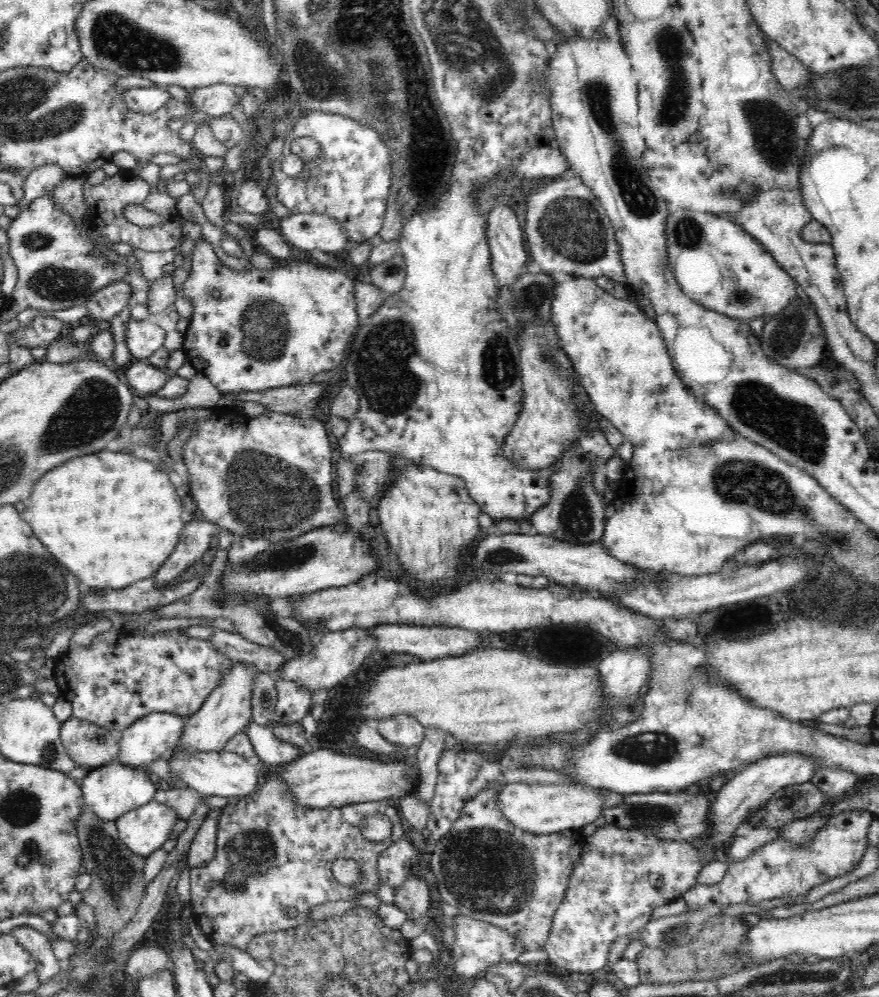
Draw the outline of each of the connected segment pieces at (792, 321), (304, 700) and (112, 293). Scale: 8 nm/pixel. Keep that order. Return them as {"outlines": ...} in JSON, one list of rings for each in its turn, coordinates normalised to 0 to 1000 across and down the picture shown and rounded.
{"outlines":[[[[907,296],[890,315],[876,317],[868,327],[869,335],[865,339],[867,353],[883,365],[899,371],[914,373],[915,369],[931,366],[936,353],[942,349],[939,329],[929,316],[929,310],[922,304],[918,296]]],[[[314,680],[314,690],[315,705],[307,723],[311,726],[341,725],[350,716],[356,694],[339,689],[332,683],[321,683],[319,680]]],[[[140,281],[114,289],[96,303],[99,317],[111,322],[124,322],[147,307],[149,297],[149,287]]]]}

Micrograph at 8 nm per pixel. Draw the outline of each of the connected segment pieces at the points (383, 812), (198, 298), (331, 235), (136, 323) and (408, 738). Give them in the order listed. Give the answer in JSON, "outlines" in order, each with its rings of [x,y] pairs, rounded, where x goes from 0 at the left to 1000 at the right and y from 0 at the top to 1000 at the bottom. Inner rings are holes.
{"outlines":[[[[307,776],[307,778],[301,780],[298,788],[296,788],[295,792],[289,794],[289,796],[280,799],[264,799],[259,806],[251,812],[249,825],[247,826],[247,840],[245,845],[246,853],[242,863],[238,864],[230,872],[216,873],[217,907],[218,910],[221,910],[220,919],[224,922],[228,931],[232,934],[232,938],[234,938],[239,945],[258,947],[258,949],[262,947],[263,949],[265,948],[268,951],[280,954],[282,953],[282,947],[287,945],[287,941],[289,941],[289,939],[305,935],[328,933],[330,931],[344,929],[344,927],[350,927],[350,924],[353,924],[353,914],[357,909],[371,907],[372,905],[385,905],[387,903],[400,904],[416,896],[428,897],[431,887],[435,886],[435,884],[432,884],[432,878],[430,878],[430,860],[432,859],[432,856],[441,850],[452,851],[460,845],[460,828],[455,825],[455,813],[453,812],[453,809],[446,809],[446,803],[395,806],[387,810],[348,810],[347,808],[341,808],[336,803],[336,800],[329,797],[327,788],[324,788],[324,784],[322,784],[322,780],[320,780],[317,776]],[[419,818],[440,818],[441,822],[446,823],[446,837],[441,839],[439,843],[429,846],[414,840],[414,837],[410,835],[410,824],[414,824]],[[387,861],[403,863],[407,868],[410,868],[412,878],[414,878],[414,885],[412,885],[412,889],[410,889],[410,891],[389,889],[381,883],[378,876],[378,869],[380,869],[380,865]],[[242,884],[248,884],[246,890],[240,890],[240,886]],[[328,911],[337,911],[339,919],[336,921],[328,920],[325,917],[325,912]]],[[[232,238],[218,251],[214,265],[216,272],[207,290],[208,297],[220,303],[220,316],[208,335],[207,351],[212,361],[235,377],[250,394],[291,394],[307,389],[352,385],[359,375],[387,367],[391,349],[408,328],[403,280],[387,271],[366,271],[346,263],[330,263],[330,269],[319,264],[307,270],[286,268],[268,272],[246,258],[241,246]]],[[[333,215],[319,220],[322,238],[341,251],[387,253],[396,243],[390,226],[370,215]]],[[[175,319],[148,320],[143,325],[142,340],[152,359],[167,361],[174,353],[187,347],[188,334]]],[[[451,716],[444,720],[435,720],[427,725],[430,734],[446,746],[456,746],[458,750],[478,748],[482,740],[484,732],[472,720],[463,716]],[[437,722],[437,724],[435,724]]]]}

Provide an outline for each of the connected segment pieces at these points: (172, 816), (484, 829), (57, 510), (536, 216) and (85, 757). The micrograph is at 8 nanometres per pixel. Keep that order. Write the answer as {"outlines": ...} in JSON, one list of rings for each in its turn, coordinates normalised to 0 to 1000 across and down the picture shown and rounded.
{"outlines":[[[[173,802],[142,814],[131,825],[138,845],[150,855],[167,860],[184,851],[203,821],[198,811]]],[[[573,787],[546,792],[532,802],[514,832],[491,852],[491,874],[498,884],[503,904],[521,912],[526,918],[560,927],[592,942],[596,954],[620,952],[628,924],[642,903],[648,879],[660,863],[667,840],[660,831],[648,831],[630,837],[605,837],[587,830],[565,810],[565,802]]],[[[109,453],[91,457],[50,475],[36,491],[34,508],[30,508],[23,518],[36,528],[46,544],[105,593],[143,590],[150,584],[164,584],[164,580],[173,578],[205,542],[209,530],[207,504],[191,478],[192,473],[182,466],[150,459],[148,455]]],[[[644,176],[644,181],[635,181],[610,187],[608,193],[598,197],[598,248],[602,249],[603,257],[619,274],[626,274],[639,278],[669,278],[672,280],[680,277],[699,280],[701,283],[712,285],[711,271],[705,257],[705,250],[700,238],[696,224],[684,207],[683,202],[673,196],[673,192],[662,183],[661,179]]],[[[81,718],[67,734],[77,758],[88,768],[104,771],[134,761],[138,735]]]]}

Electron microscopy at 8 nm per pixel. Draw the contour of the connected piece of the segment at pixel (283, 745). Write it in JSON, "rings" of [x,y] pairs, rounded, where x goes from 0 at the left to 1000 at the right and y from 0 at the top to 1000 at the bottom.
{"rings":[[[288,722],[281,726],[279,735],[300,768],[321,768],[354,751],[354,749],[332,748],[332,746],[314,740],[307,728],[294,727]]]}

